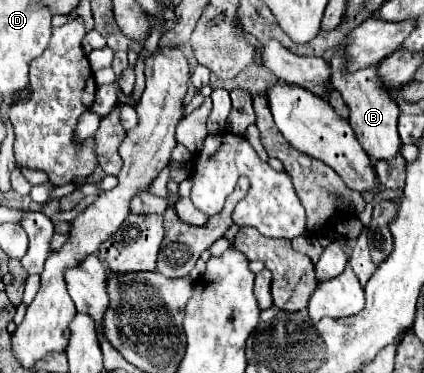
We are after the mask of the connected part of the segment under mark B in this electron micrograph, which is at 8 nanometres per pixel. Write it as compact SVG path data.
M333 58L331 66L331 84L335 90L341 92L347 108L349 108L349 124L355 130L357 140L361 142L363 150L369 154L371 160L391 160L399 154L401 140L397 134L397 118L399 106L391 100L389 92L377 82L377 70L365 68L357 72L347 72L341 58Z

